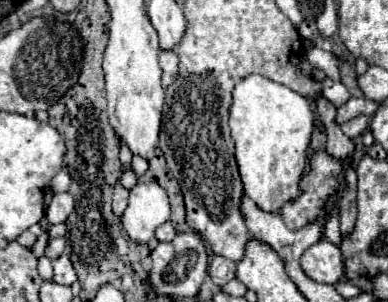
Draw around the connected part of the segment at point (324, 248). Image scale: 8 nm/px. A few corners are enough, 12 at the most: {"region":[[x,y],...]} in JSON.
{"region":[[320,240],[306,250],[306,276],[336,284],[344,274],[340,248]]}

